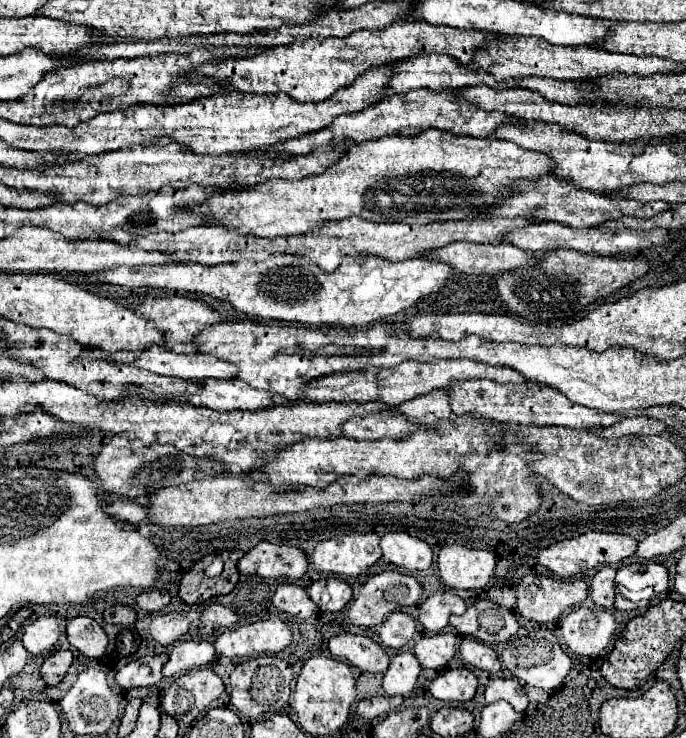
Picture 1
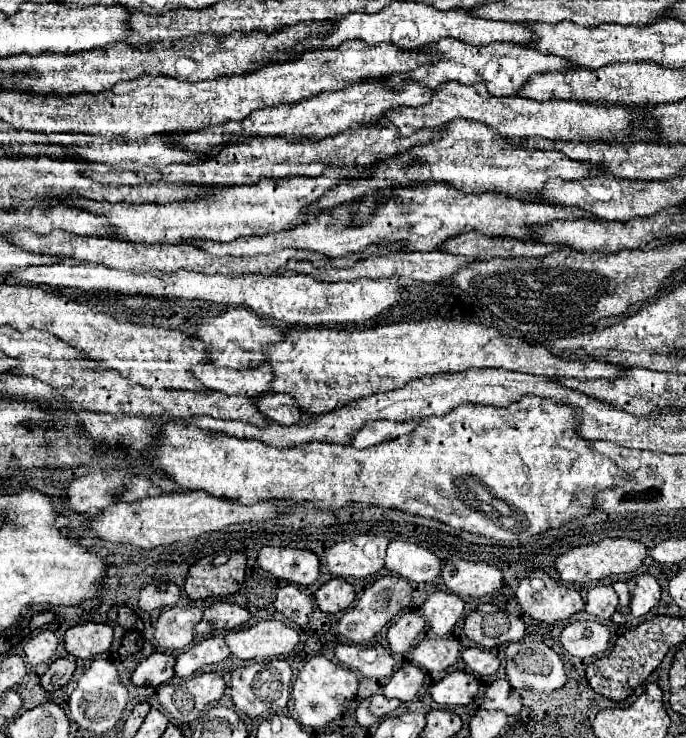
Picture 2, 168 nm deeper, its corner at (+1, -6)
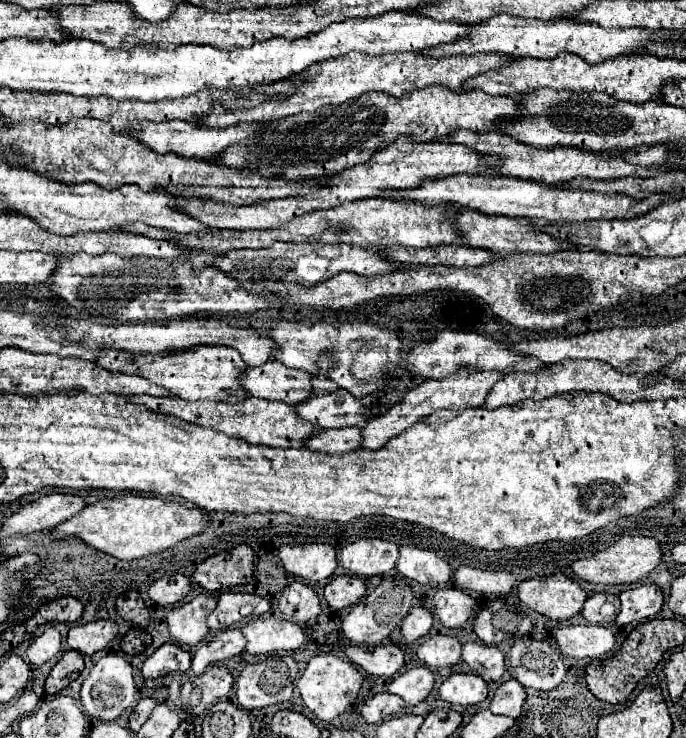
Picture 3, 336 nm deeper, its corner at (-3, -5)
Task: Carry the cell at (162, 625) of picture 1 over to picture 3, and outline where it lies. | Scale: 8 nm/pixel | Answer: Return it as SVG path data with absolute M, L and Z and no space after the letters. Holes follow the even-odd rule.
M198 595L196 599L174 607L166 615L168 631L172 639L180 645L198 645L208 635L206 613L216 607L216 599L208 595Z

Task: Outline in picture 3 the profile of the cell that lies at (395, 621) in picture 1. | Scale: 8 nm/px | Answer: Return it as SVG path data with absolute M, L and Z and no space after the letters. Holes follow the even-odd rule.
M410 609L410 613L402 621L402 639L404 639L404 643L414 643L416 639L424 637L430 631L432 623L434 623L434 619L432 619L430 611Z

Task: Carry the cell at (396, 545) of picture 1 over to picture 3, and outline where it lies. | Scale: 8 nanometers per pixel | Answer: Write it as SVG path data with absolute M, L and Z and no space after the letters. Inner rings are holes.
M412 545L400 547L396 569L408 579L432 587L446 587L452 577L452 569L442 557L428 549L418 549Z

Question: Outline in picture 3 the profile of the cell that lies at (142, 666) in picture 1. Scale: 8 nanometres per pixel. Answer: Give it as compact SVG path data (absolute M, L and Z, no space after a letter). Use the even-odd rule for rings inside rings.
M164 643L158 647L142 665L142 675L146 679L158 679L168 673L188 671L190 669L190 653L180 649L178 645Z

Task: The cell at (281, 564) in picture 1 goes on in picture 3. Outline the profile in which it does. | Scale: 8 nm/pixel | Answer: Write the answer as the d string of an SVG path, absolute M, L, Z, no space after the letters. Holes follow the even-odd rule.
M282 545L278 555L288 573L310 583L328 579L336 569L336 553L330 545Z

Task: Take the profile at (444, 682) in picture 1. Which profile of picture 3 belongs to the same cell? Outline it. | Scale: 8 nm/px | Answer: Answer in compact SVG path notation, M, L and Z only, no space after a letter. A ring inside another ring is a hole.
M454 673L440 685L440 699L454 705L482 703L488 695L486 681L472 673Z

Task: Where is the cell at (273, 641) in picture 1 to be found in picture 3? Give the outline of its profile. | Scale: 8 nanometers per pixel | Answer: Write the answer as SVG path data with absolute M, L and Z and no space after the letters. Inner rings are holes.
M256 619L242 627L246 637L246 651L250 655L268 655L274 651L294 651L304 643L304 631L278 619Z

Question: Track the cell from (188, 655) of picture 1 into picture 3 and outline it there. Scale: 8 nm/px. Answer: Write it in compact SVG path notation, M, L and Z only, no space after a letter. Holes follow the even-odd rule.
M240 629L220 631L196 647L192 655L192 671L200 675L208 665L240 655L244 651L244 645L246 645L246 639L240 633Z

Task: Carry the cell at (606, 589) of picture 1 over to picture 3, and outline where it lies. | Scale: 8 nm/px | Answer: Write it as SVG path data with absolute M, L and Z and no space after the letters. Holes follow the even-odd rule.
M594 593L592 597L586 599L582 609L584 619L598 625L612 623L618 613L620 613L620 599L612 593Z

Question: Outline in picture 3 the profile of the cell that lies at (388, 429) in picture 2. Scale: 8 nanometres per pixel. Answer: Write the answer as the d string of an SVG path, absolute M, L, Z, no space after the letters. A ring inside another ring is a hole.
M344 427L344 429L326 429L314 435L306 447L322 453L348 453L358 449L364 443L360 427Z

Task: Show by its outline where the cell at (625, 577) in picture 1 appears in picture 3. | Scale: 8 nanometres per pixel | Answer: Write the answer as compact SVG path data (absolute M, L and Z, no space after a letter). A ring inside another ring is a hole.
M640 585L636 589L626 589L620 593L622 609L616 617L616 625L628 625L634 621L644 621L662 609L664 595L658 585Z

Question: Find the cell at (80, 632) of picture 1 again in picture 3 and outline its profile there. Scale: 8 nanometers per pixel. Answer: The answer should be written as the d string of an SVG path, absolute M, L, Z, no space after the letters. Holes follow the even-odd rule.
M100 619L72 627L68 633L68 645L70 649L76 649L80 653L94 655L96 651L102 651L116 635L118 635L118 625L114 621Z

